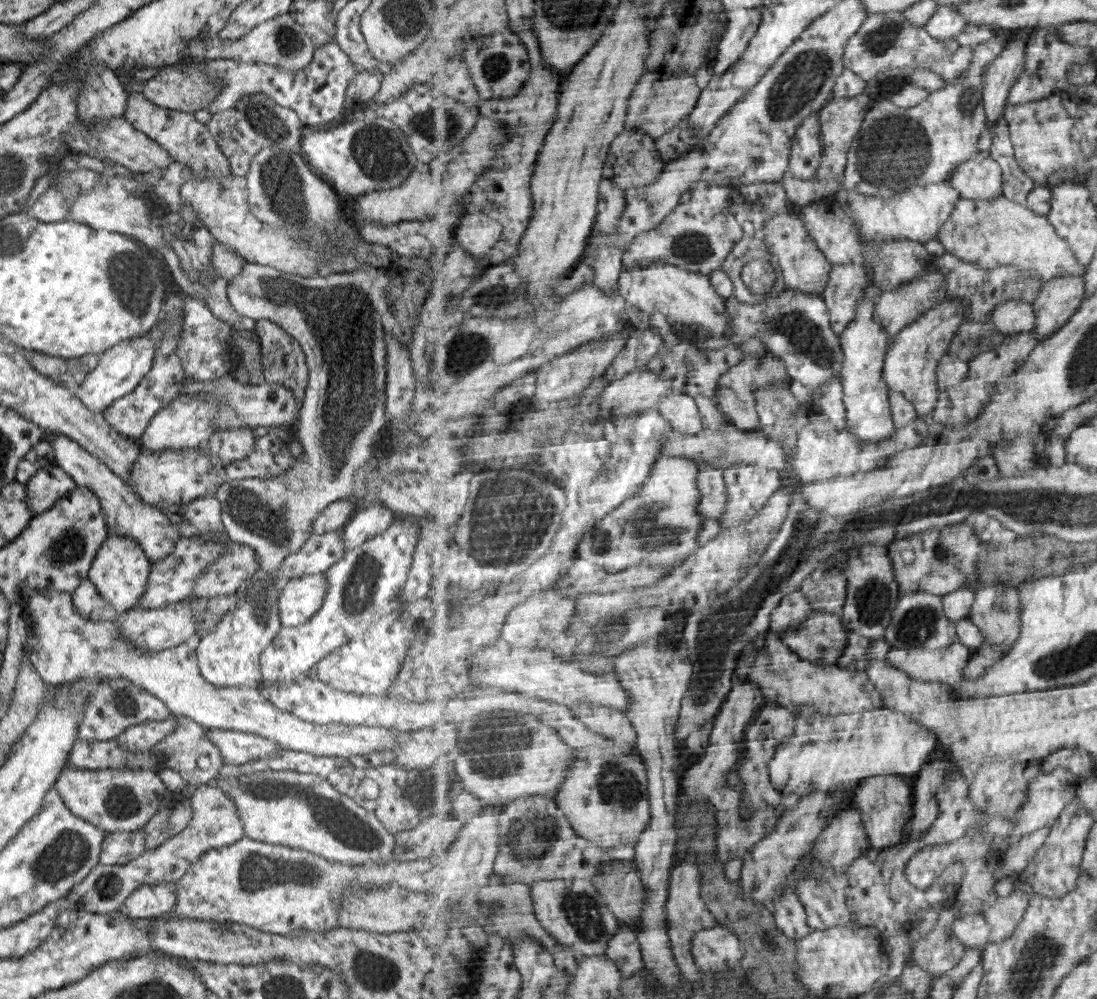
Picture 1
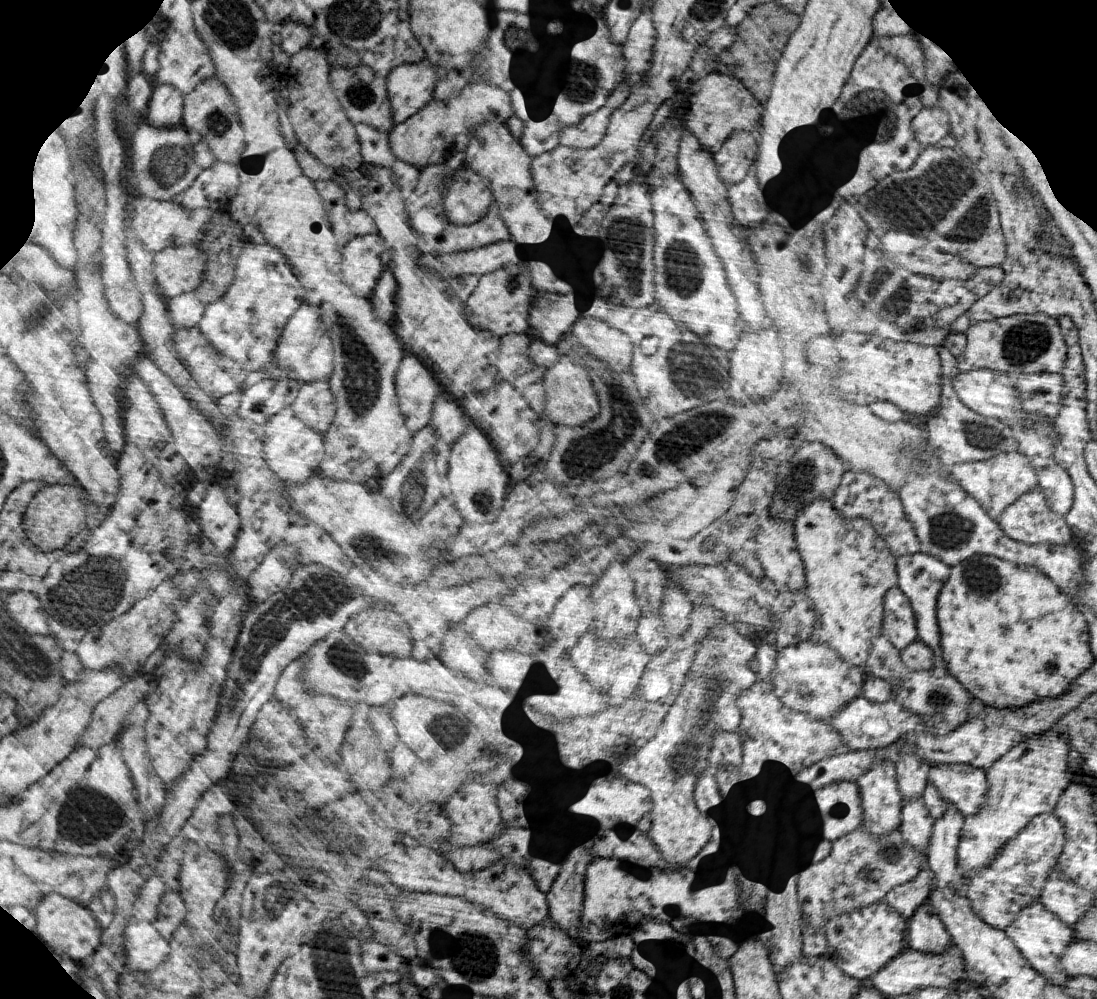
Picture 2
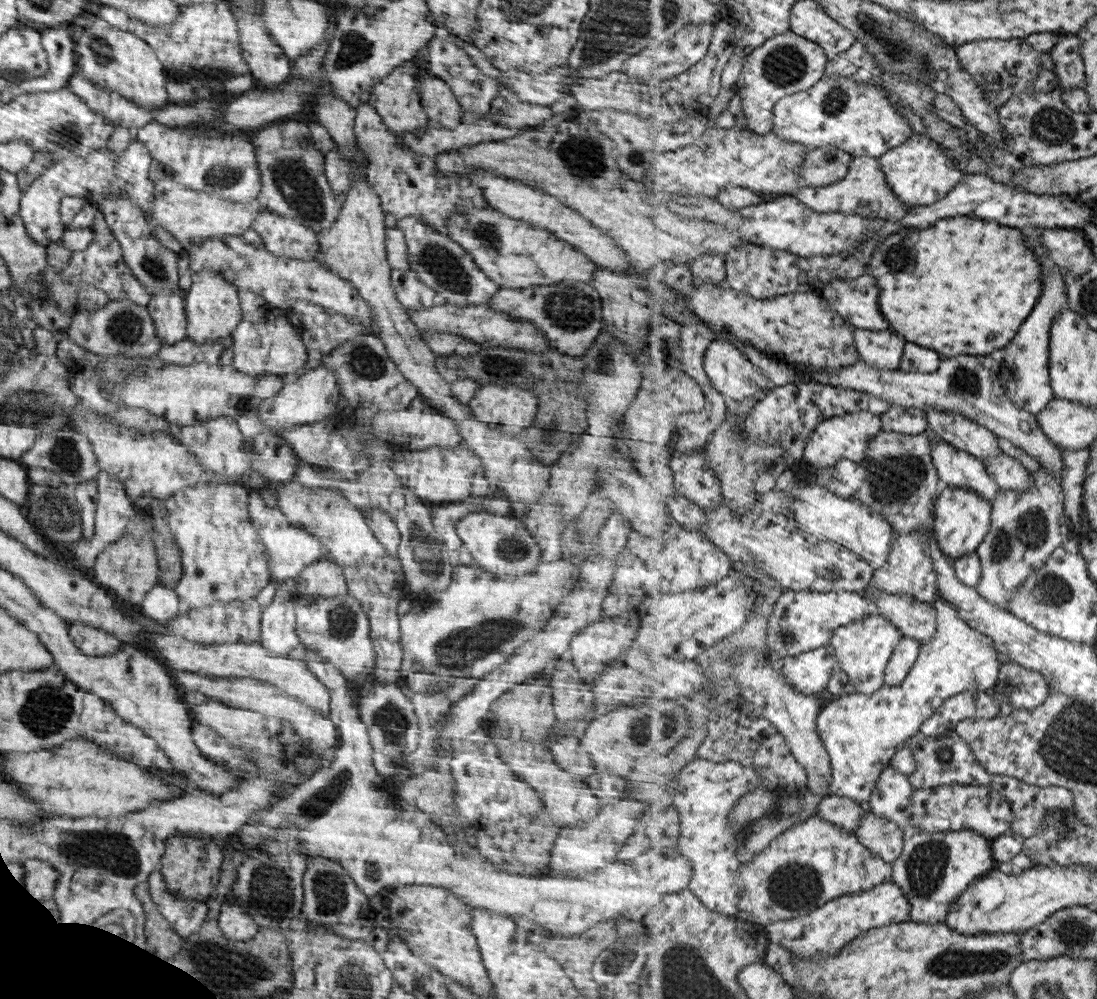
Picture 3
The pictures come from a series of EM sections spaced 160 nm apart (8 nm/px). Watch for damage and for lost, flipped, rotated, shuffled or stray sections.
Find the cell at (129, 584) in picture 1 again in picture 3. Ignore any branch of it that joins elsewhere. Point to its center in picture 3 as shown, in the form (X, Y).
(962, 518)

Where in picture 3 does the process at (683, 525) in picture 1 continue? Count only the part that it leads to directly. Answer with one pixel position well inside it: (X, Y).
(499, 545)

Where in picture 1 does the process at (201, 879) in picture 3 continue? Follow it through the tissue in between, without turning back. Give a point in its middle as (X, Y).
(886, 803)

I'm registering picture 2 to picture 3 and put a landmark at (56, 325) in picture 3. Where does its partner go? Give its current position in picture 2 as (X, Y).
(303, 39)

